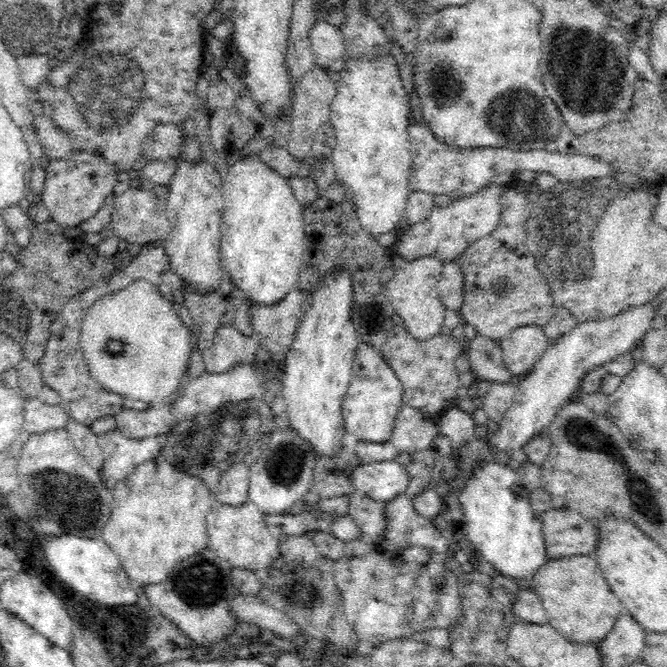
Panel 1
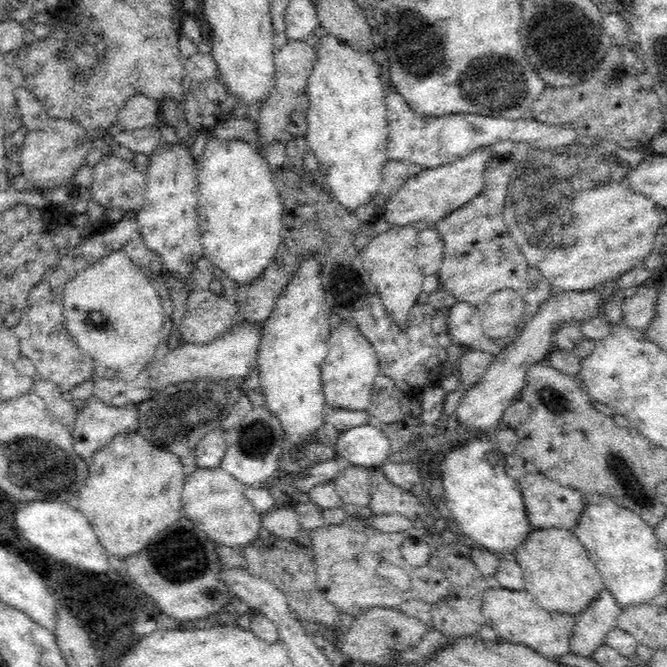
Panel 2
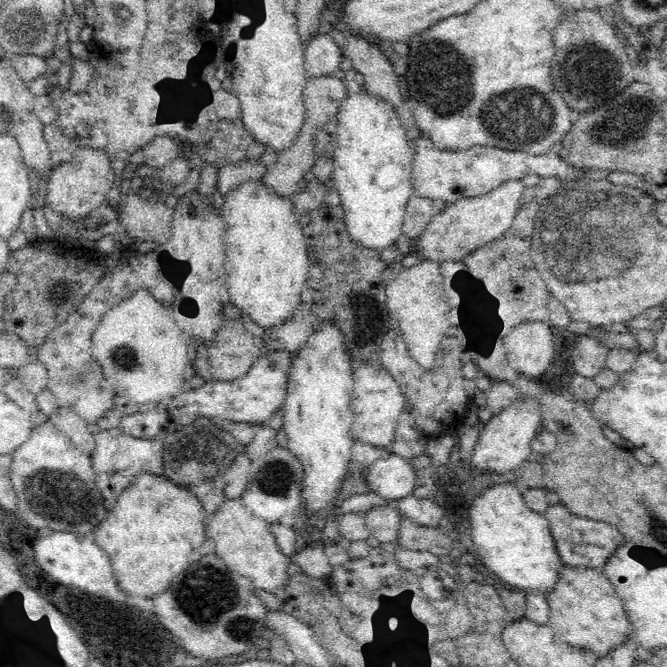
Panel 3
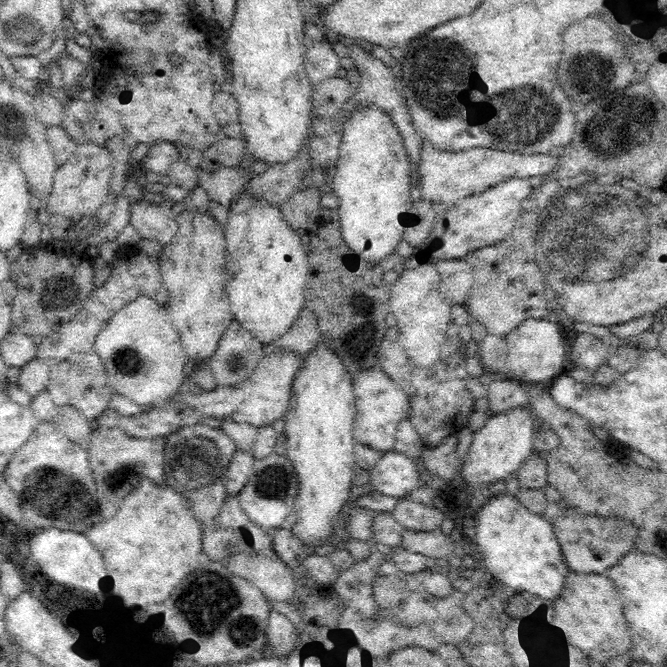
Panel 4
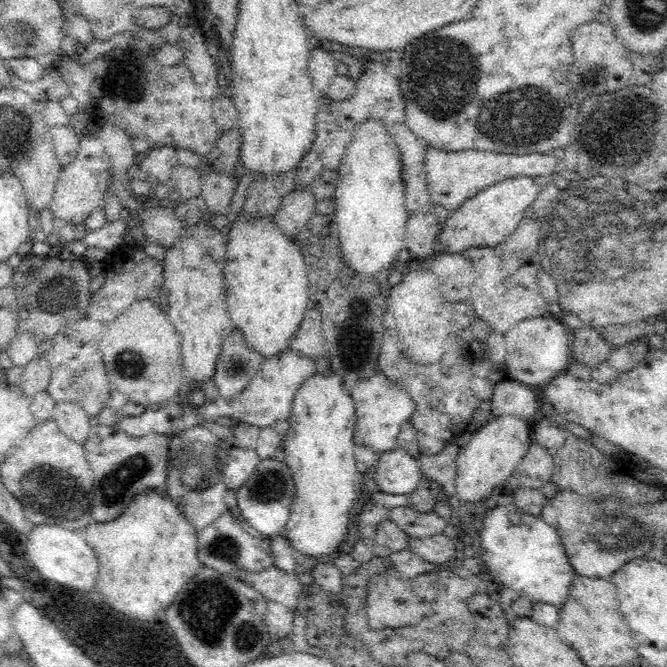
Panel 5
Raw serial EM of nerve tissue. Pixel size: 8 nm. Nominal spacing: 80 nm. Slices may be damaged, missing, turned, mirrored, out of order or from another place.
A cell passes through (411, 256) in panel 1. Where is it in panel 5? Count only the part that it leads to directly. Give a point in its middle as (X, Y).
(488, 219)

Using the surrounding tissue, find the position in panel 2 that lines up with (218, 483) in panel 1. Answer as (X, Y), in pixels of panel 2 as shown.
(194, 450)

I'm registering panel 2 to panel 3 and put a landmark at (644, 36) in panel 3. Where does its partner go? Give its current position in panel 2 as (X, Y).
(619, 2)

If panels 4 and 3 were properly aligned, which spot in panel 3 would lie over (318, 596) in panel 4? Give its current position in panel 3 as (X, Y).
(318, 596)

